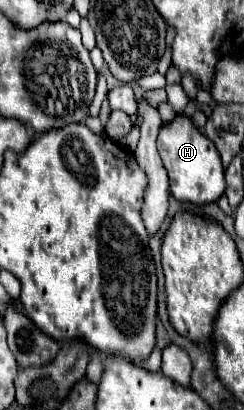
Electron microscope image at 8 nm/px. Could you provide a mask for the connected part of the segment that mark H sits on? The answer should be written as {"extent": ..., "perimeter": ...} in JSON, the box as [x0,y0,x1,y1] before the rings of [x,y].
{"extent":[158,115,226,205],"perimeter":[[[176,115],[174,121],[162,125],[162,131],[158,135],[158,153],[168,171],[170,191],[178,201],[204,205],[216,201],[224,193],[226,183],[220,155],[214,143],[210,143],[210,139],[198,131],[188,115]]]}

